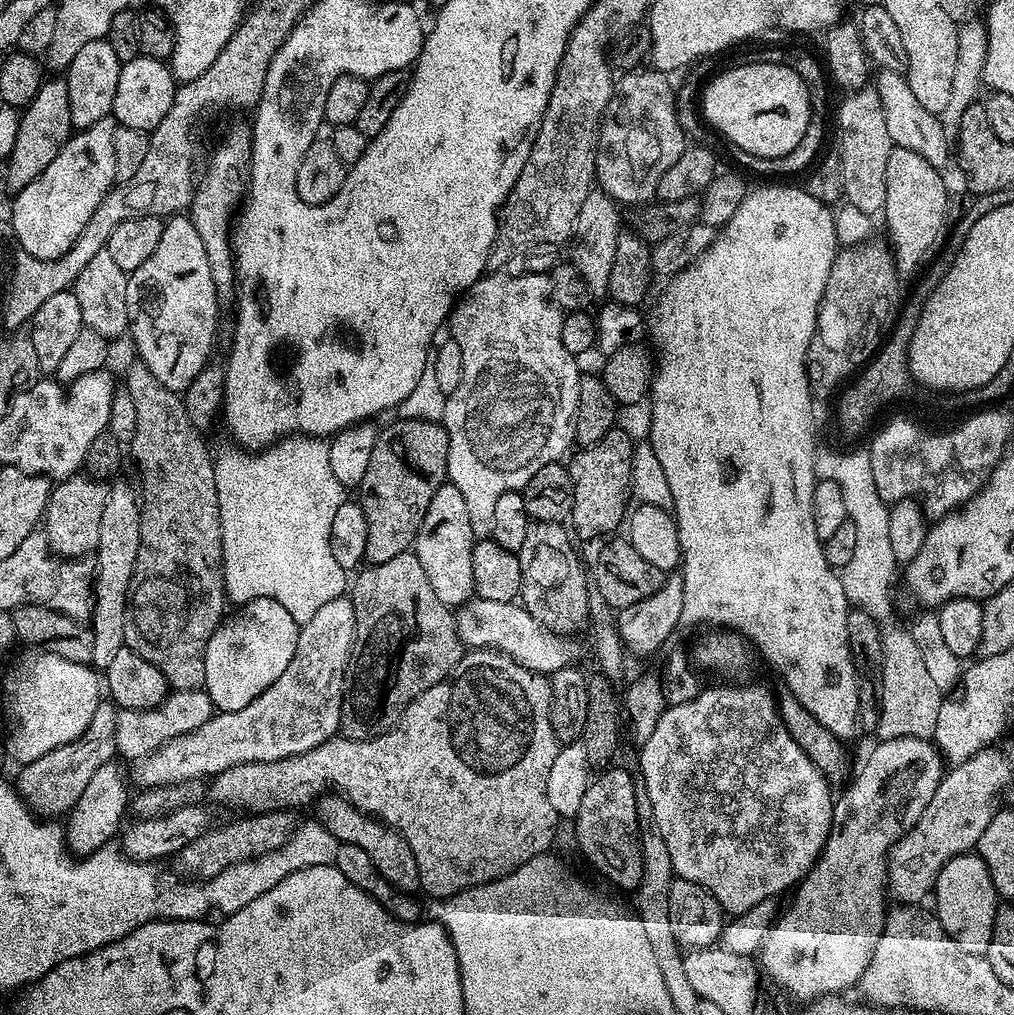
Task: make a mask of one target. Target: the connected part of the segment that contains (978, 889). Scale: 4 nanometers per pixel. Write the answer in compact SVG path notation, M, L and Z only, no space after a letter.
M974 852L952 858L939 872L934 889L935 896L934 914L939 918L940 925L964 948L964 952L985 955L993 934L998 897L984 860Z

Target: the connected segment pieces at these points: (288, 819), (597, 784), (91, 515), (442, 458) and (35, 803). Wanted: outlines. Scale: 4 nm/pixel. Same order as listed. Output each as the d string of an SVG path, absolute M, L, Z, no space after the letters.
M271 810L257 812L255 814L244 814L241 820L233 824L213 826L202 834L202 838L194 838L190 846L186 846L178 853L180 868L185 877L194 880L209 880L222 870L230 870L230 866L238 866L247 860L258 858L262 854L270 854L270 850L278 850L291 838L292 833L298 827L293 813L288 810Z
M609 766L591 781L582 794L582 806L574 817L576 824L576 844L580 852L609 880L620 888L635 890L642 882L642 846L640 834L642 821L638 814L636 793L638 784L624 768Z
M89 474L71 476L53 487L43 523L48 533L48 545L57 556L66 560L79 560L95 553L108 490L109 485L103 479L96 479Z
M401 418L394 420L393 424L379 429L366 474L358 487L358 503L366 514L368 523L364 554L364 560L368 564L390 562L390 558L398 558L398 554L409 551L415 545L426 506L430 506L430 498L434 498L434 494L446 483L448 475L448 431L444 429L443 423Z
M101 702L98 710L94 710L94 718L90 718L90 726L74 742L66 742L66 746L58 746L58 750L50 750L50 754L42 754L42 758L34 758L34 762L23 765L20 771L20 784L18 783L18 792L26 801L33 813L39 814L44 818L60 818L72 811L78 798L82 798L82 790L90 782L90 778L95 772L113 763L116 751L116 713L118 709L111 702Z

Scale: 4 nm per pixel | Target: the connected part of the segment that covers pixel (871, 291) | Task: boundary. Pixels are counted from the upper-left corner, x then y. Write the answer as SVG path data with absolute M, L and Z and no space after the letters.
M869 238L861 244L841 247L834 258L834 266L830 266L830 278L826 278L826 290L822 290L822 298L818 305L816 332L810 338L810 346L804 359L808 389L812 391L813 397L828 396L832 391L835 393L845 381L855 376L880 351L901 315L900 283L902 282L896 271L896 262L891 247L883 239L882 241L876 239Z

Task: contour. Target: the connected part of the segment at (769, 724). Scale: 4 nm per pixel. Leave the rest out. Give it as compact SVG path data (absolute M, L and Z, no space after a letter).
M752 684L749 688L712 688L705 687L704 691L685 704L674 704L665 707L658 726L654 726L654 734L643 741L640 752L640 772L644 775L642 791L648 795L652 807L651 823L655 831L660 833L662 842L666 842L666 850L670 850L672 871L679 879L689 880L702 886L720 903L721 908L728 914L739 914L758 906L758 902L779 897L779 892L787 893L795 889L804 879L805 874L816 864L820 851L824 849L826 838L832 825L832 806L834 792L828 783L828 778L820 772L814 761L798 746L790 733L781 724L777 697L771 696L760 684Z

